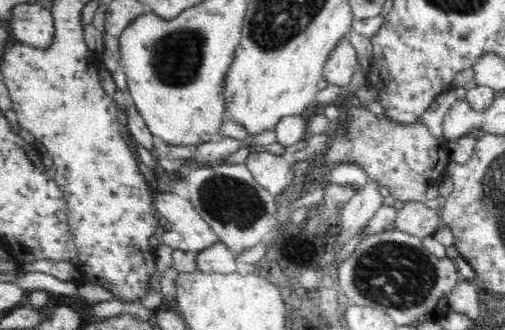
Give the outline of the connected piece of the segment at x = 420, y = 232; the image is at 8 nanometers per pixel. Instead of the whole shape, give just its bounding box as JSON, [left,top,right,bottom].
[393,201,440,239]

